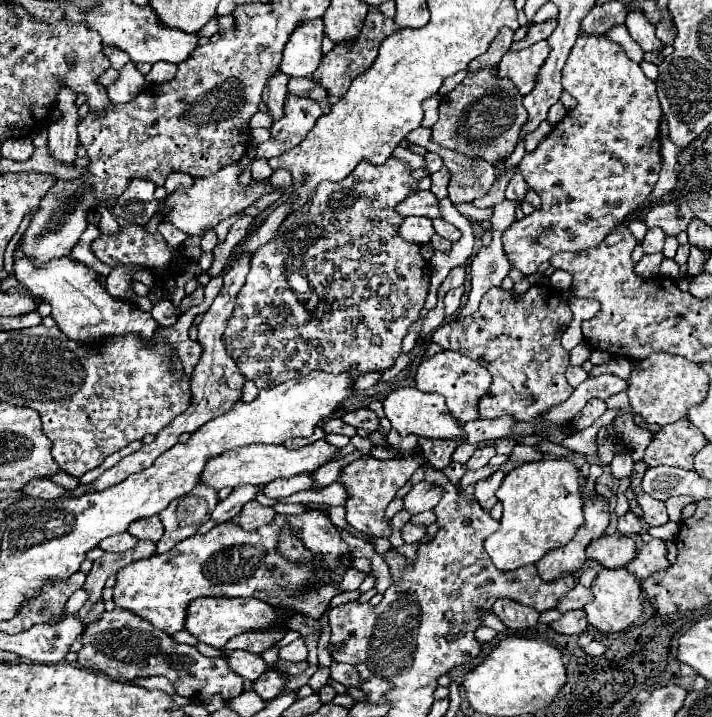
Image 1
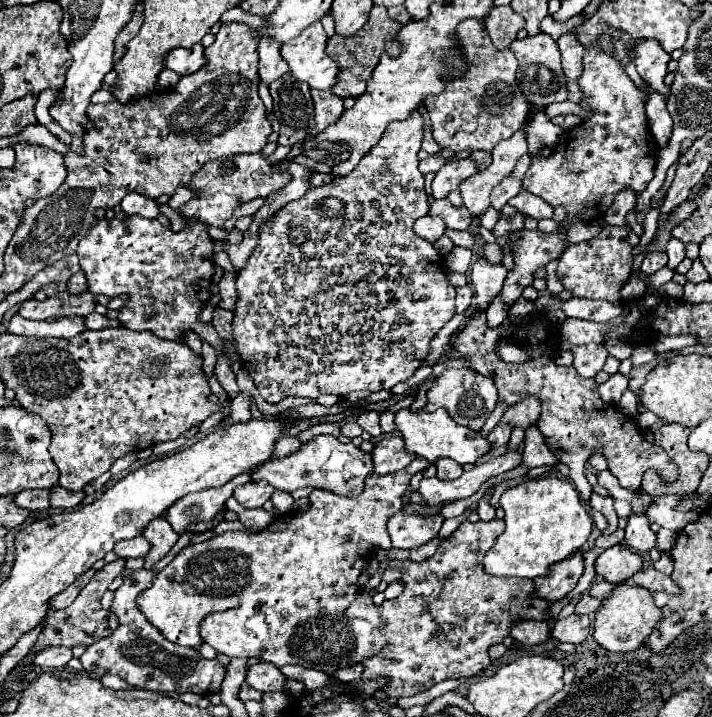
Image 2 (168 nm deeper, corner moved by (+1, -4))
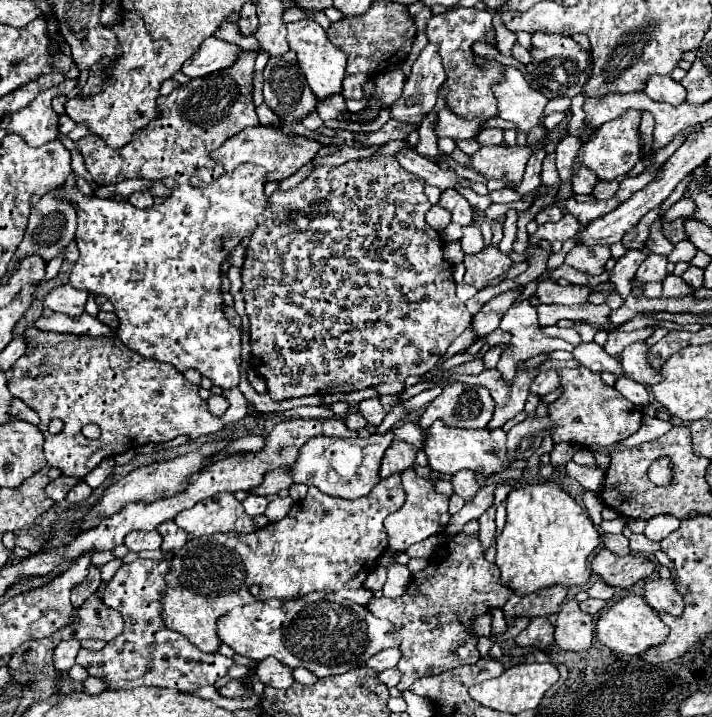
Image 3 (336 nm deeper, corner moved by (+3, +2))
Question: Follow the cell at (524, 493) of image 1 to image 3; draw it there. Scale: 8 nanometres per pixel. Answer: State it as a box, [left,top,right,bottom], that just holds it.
[495,480,599,594]

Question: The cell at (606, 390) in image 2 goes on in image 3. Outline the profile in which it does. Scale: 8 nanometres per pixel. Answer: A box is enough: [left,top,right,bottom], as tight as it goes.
[621,342,661,384]

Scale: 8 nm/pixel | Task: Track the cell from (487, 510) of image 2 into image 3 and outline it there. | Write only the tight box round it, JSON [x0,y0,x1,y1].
[479,506,495,548]

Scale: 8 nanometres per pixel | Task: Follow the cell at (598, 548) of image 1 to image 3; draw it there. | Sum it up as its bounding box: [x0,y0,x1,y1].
[591,548,655,588]

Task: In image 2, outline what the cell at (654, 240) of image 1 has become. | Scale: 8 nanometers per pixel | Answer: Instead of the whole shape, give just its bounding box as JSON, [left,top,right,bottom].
[641,252,667,276]

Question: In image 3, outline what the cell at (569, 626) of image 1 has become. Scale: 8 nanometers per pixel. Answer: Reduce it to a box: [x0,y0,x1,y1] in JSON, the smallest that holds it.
[555,600,593,650]

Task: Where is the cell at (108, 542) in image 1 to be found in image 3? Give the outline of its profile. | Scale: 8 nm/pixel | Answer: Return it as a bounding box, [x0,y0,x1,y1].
[123,530,161,552]

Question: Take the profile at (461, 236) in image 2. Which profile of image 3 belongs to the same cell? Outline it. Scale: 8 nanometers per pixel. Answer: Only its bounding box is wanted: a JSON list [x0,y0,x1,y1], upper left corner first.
[461,224,483,254]

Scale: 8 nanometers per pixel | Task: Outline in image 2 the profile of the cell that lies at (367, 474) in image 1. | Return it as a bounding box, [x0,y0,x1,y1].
[137,458,427,648]

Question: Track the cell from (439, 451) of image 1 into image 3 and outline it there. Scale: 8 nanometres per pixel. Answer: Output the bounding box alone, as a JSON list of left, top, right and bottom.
[451,470,479,500]

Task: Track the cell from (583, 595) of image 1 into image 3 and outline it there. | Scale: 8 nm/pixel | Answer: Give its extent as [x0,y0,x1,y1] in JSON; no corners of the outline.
[579,598,607,614]

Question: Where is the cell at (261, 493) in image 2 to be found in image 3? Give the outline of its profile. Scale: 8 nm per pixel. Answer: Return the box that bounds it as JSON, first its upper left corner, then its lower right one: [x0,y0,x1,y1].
[249,468,291,496]

